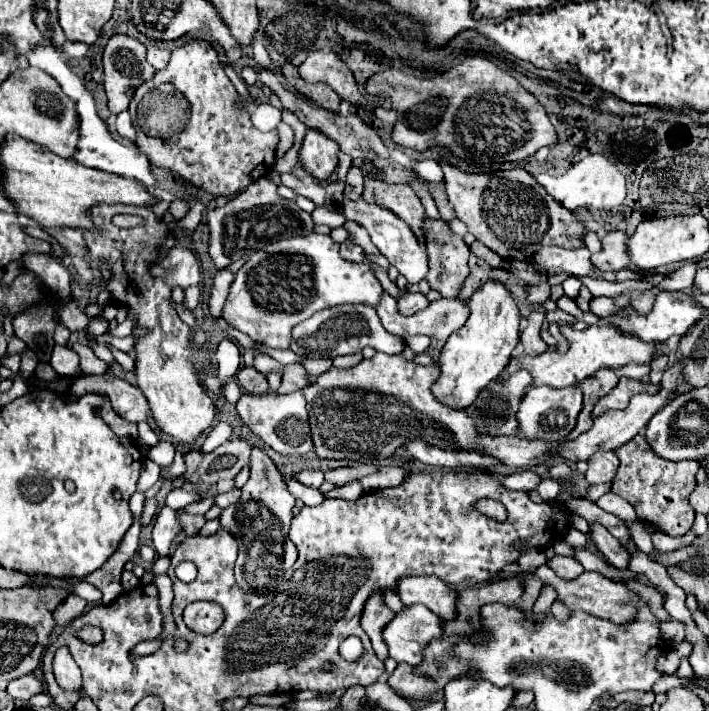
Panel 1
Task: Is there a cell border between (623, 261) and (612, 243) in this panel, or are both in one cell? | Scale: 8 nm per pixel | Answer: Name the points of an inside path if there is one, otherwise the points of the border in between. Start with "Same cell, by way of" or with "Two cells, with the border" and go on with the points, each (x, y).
Same cell, by way of (617, 252)

